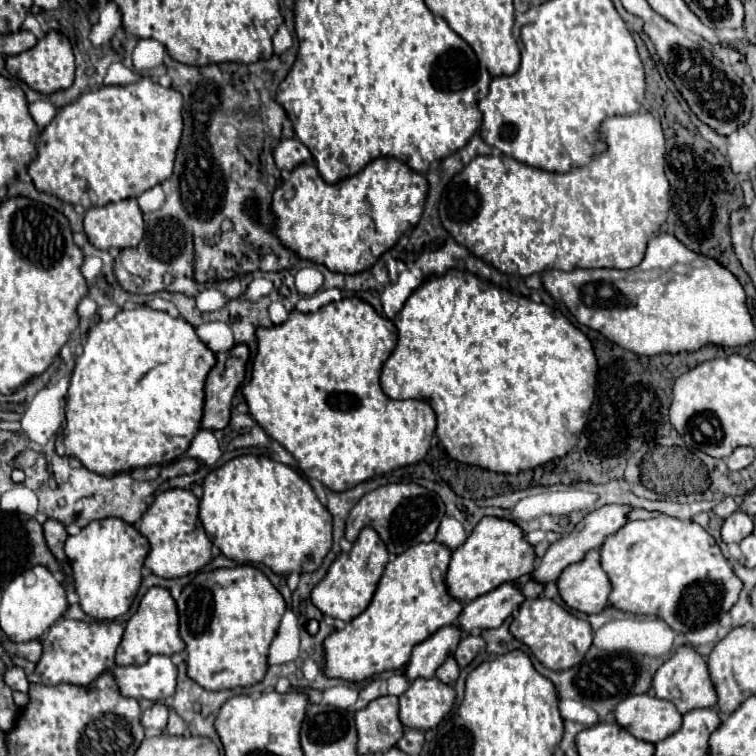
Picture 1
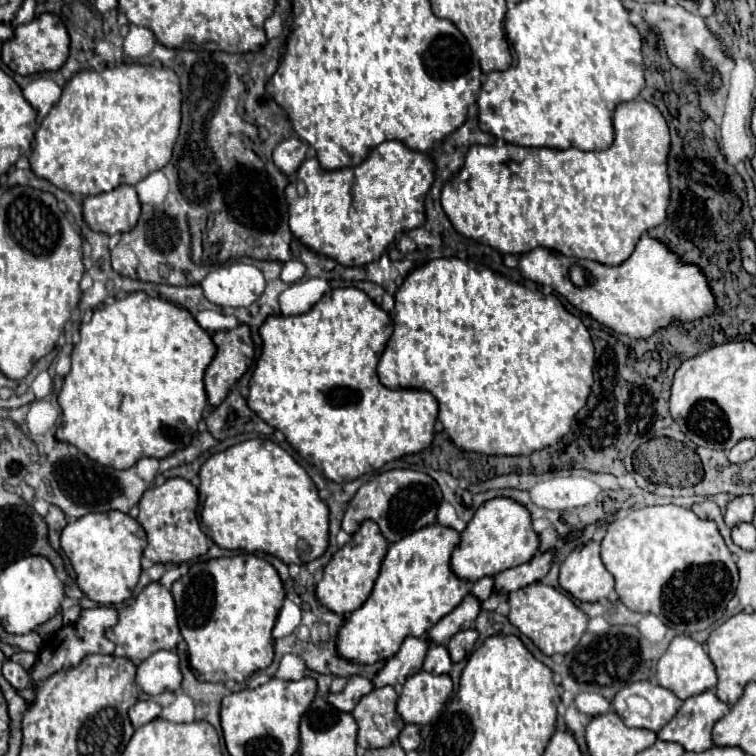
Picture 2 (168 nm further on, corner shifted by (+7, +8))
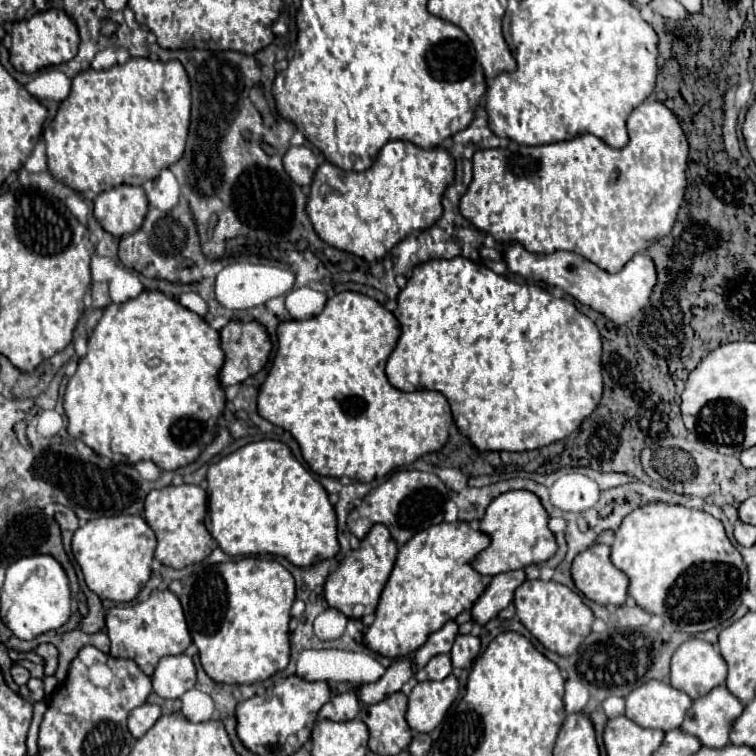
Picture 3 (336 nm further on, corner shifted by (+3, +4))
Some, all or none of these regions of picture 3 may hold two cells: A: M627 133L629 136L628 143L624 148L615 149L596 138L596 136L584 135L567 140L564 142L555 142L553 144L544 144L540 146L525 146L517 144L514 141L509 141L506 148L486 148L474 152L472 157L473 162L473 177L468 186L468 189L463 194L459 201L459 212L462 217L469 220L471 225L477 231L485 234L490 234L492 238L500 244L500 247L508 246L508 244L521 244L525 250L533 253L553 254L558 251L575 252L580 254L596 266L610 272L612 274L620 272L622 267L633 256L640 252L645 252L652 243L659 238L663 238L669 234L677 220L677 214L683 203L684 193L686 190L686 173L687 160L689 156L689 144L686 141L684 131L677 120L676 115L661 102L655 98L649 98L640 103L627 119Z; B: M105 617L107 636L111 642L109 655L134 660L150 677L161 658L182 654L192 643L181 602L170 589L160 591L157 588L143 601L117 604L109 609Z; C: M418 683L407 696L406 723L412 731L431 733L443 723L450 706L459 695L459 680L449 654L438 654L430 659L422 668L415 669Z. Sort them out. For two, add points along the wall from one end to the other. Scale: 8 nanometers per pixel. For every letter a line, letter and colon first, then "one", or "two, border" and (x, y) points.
A: one
B: one
C: two, border (454, 672), (450, 672), (442, 679), (418, 681)

